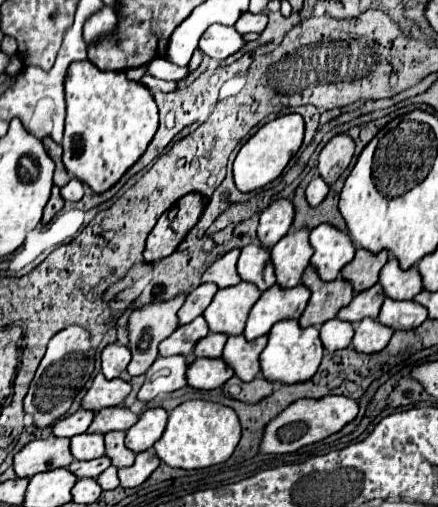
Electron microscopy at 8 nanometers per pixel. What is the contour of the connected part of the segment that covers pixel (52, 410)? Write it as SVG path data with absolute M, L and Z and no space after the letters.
M69 326L55 334L47 346L47 354L43 356L37 374L29 386L29 392L25 396L25 412L33 418L33 424L37 428L51 426L57 422L73 404L73 398L79 388L85 386L85 382L93 374L95 364L95 348L91 346L91 336L81 326Z

